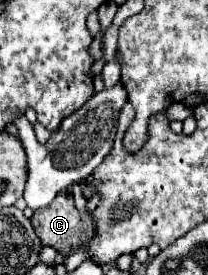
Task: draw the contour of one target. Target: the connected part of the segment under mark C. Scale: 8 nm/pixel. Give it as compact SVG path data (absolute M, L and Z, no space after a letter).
M58 193L46 209L34 211L30 221L42 243L54 247L64 259L94 237L90 215L86 215L84 227L84 217L76 211L70 193Z

